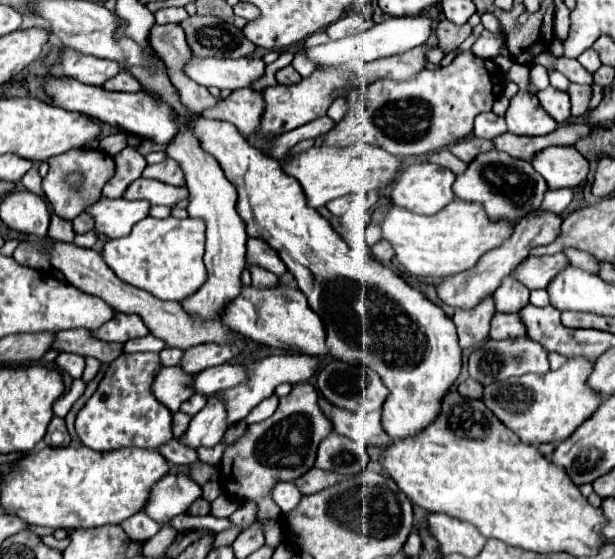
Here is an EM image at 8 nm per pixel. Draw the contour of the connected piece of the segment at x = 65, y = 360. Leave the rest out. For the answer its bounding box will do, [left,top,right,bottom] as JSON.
[54,353,84,379]

